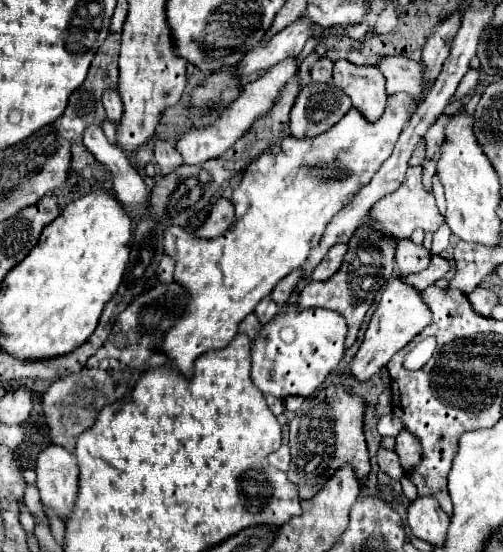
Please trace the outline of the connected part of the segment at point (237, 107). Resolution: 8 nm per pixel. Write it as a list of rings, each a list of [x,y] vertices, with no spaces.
[[[298,57],[294,59],[284,59],[280,61],[278,65],[274,65],[272,69],[268,69],[262,77],[258,77],[256,81],[250,81],[242,87],[240,95],[228,105],[228,109],[224,109],[216,123],[210,123],[202,129],[190,129],[186,133],[182,133],[176,141],[176,149],[178,153],[184,157],[184,163],[188,165],[198,165],[202,161],[208,161],[208,159],[216,159],[220,155],[224,155],[232,145],[234,141],[238,141],[250,127],[252,123],[256,121],[256,117],[262,117],[264,113],[268,113],[268,109],[272,107],[272,101],[276,101],[276,97],[280,95],[280,89],[284,89],[284,85],[298,73],[298,67],[300,67],[300,61]]]

